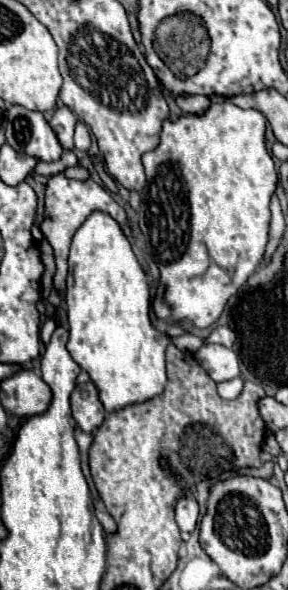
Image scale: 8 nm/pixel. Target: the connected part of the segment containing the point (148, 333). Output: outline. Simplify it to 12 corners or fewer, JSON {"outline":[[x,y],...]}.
{"outline":[[112,216],[68,262],[68,352],[106,412],[162,394],[150,288]]}

